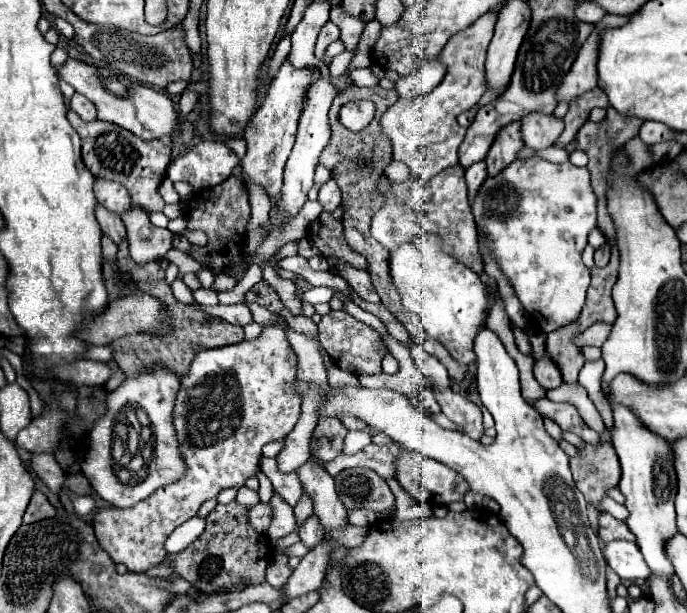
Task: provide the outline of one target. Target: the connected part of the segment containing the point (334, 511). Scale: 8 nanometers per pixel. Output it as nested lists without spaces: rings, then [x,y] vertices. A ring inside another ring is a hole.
[[[312,462],[302,464],[296,474],[300,476],[304,490],[314,498],[314,514],[320,518],[324,530],[344,528],[348,524],[348,514],[342,502],[338,502],[334,478],[322,466],[314,466]]]

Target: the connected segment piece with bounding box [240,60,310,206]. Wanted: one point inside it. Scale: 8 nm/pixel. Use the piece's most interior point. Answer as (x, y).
(270, 135)

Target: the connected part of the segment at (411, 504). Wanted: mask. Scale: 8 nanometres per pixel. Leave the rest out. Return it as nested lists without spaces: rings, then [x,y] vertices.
[[[388,480],[388,486],[390,486],[392,494],[396,496],[396,516],[400,520],[414,520],[418,516],[430,516],[432,514],[426,506],[414,502],[414,498],[396,480]]]

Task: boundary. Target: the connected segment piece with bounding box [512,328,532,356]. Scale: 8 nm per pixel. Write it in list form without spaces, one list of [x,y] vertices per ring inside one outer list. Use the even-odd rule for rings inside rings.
[[[512,328],[512,331],[514,334],[515,342],[516,342],[518,349],[523,354],[527,354],[527,355],[532,356],[531,346],[530,346],[528,337],[524,337],[524,336],[526,336],[524,331],[521,330],[520,328]]]

